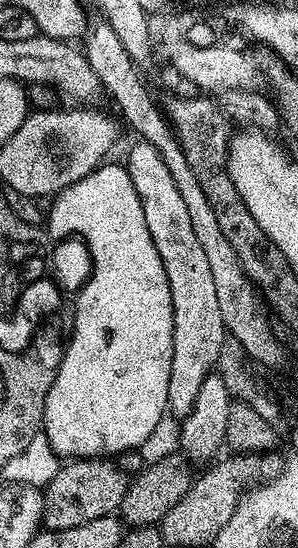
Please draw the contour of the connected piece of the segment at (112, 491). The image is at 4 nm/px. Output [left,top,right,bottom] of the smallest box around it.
[43,459,129,532]

